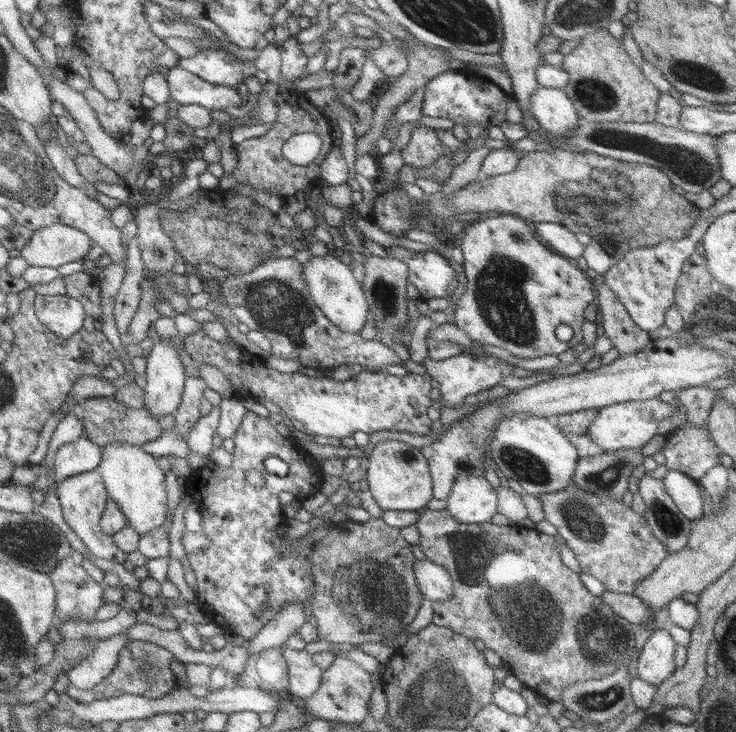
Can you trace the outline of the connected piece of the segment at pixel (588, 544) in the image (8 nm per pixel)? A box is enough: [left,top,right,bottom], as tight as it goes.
[539,482,669,594]

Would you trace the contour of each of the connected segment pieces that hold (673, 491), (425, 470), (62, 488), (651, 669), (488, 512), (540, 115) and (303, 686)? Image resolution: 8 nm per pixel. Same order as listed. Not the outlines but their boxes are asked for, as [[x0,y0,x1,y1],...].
[[662,470,704,520],[365,441,433,512],[58,470,130,564],[637,627,677,686],[445,476,497,524],[530,86,582,138],[283,648,325,699]]

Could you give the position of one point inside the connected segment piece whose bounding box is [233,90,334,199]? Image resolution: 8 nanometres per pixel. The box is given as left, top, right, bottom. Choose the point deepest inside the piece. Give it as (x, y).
(262, 164)

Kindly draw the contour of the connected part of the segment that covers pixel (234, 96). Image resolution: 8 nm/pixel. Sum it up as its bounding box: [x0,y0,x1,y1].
[166,66,242,110]

